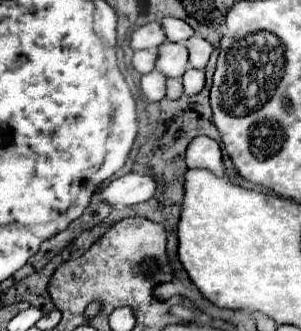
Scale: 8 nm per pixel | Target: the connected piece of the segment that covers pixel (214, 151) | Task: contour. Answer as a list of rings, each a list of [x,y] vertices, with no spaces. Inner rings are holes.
[[[195,137],[185,153],[187,167],[191,169],[209,169],[215,175],[223,175],[221,163],[221,149],[219,143],[211,137]]]

